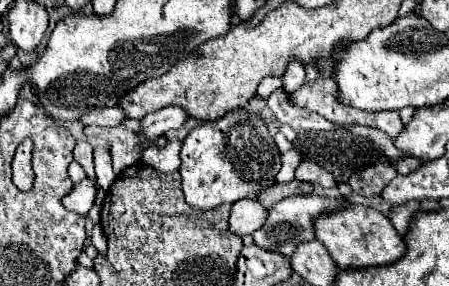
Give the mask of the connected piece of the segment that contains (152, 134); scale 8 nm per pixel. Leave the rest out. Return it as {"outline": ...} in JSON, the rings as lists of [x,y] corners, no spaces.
{"outline":[[[165,107],[157,113],[149,113],[139,121],[139,131],[137,131],[139,149],[141,151],[149,149],[151,145],[155,145],[155,141],[161,135],[165,135],[171,129],[179,129],[185,121],[187,121],[187,115],[179,107]]]}

